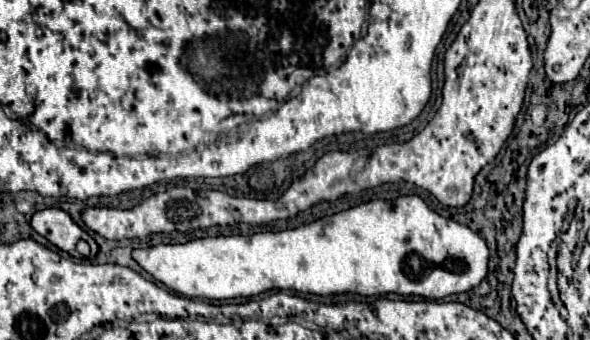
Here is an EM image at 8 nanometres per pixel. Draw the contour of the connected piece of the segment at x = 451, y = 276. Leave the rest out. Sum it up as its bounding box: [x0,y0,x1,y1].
[134,197,488,301]

